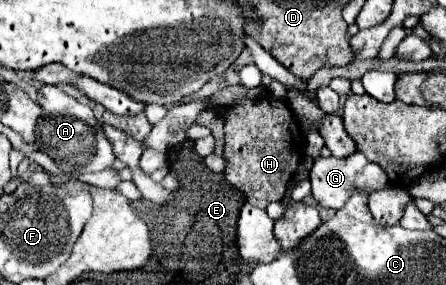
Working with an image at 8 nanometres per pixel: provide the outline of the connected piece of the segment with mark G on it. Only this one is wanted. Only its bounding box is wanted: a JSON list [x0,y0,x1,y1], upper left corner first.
[309,152,389,210]

